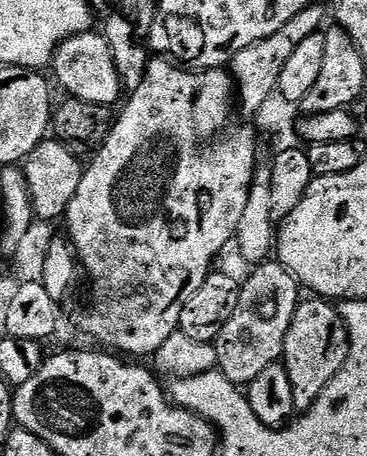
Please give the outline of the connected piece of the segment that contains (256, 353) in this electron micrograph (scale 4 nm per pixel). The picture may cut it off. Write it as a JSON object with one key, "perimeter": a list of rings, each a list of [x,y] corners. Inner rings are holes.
{"perimeter":[[[263,262],[251,272],[254,273],[246,281],[244,279],[241,281],[236,310],[232,310],[232,318],[228,318],[228,322],[224,322],[224,326],[218,329],[216,339],[213,341],[215,352],[218,355],[217,370],[229,378],[233,384],[239,386],[248,385],[250,380],[256,378],[270,363],[281,361],[288,326],[292,326],[292,318],[300,303],[300,295],[298,296],[300,285],[282,263]]]}

